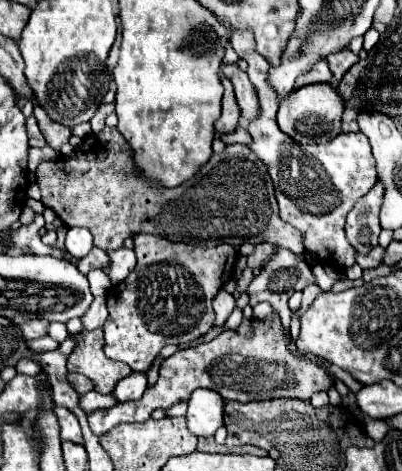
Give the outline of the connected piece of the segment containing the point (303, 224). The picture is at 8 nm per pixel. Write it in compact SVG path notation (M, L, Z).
M237 27L231 29L231 45L235 49L235 53L247 61L247 75L251 79L251 83L255 85L257 89L257 95L259 95L259 103L261 103L261 113L259 113L259 119L253 119L249 123L249 133L253 135L253 143L251 143L251 149L253 153L263 161L263 165L267 167L271 179L273 179L273 185L275 185L275 197L277 197L277 205L279 205L279 217L293 225L295 229L301 231L303 235L303 247L309 255L315 255L319 263L329 265L337 271L345 271L349 267L355 265L355 249L349 245L349 241L345 239L345 219L347 219L347 213L355 207L355 203L367 195L371 191L371 187L375 185L377 181L377 175L375 175L375 159L371 155L371 145L369 145L369 139L363 135L363 133L341 133L337 135L335 139L327 141L325 145L299 145L295 143L289 135L285 135L279 125L277 125L277 107L279 107L279 97L275 95L275 91L271 91L271 87L267 87L267 59L261 57L257 51L255 51L255 39L251 35L249 29L243 29L239 31Z

